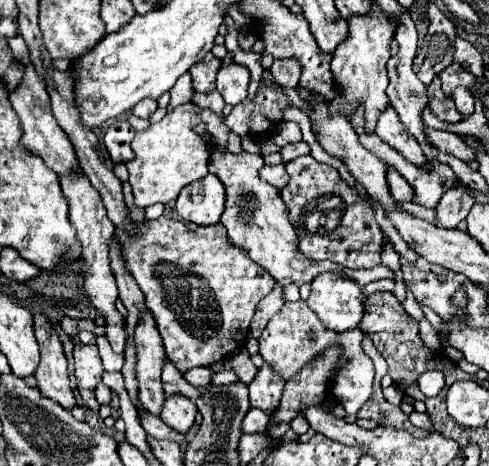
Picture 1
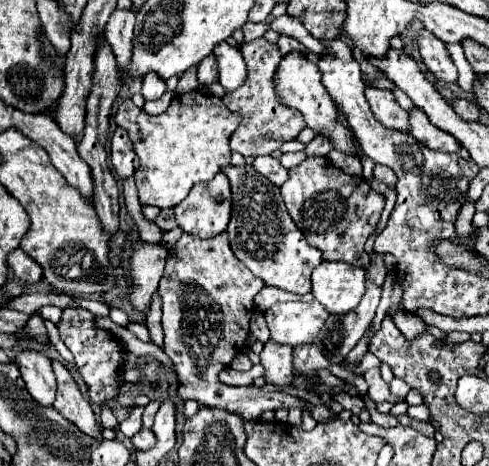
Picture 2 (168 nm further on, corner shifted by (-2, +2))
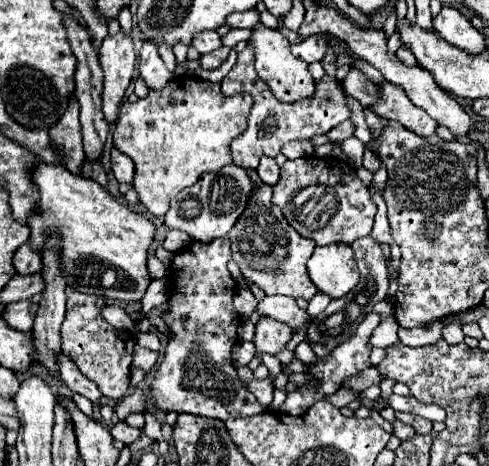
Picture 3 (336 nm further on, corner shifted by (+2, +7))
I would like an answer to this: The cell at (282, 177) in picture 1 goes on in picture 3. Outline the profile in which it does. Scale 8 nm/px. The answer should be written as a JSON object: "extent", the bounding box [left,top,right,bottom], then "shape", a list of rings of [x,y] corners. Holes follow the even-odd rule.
{"extent":[257,156,279,184],"shape":[[[261,156],[259,166],[257,166],[257,174],[265,184],[277,184],[279,182],[279,166],[275,162],[275,158],[269,156]]]}

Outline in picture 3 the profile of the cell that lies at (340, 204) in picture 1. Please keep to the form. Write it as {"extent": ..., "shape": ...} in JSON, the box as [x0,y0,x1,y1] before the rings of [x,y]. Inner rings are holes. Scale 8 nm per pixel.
{"extent":[273,156,377,246],"shape":[[[305,156],[299,162],[285,162],[285,166],[281,168],[281,180],[273,186],[273,202],[281,206],[287,222],[295,230],[303,238],[311,238],[317,246],[353,244],[353,240],[371,232],[373,218],[377,212],[369,188],[357,178],[357,172],[349,162],[319,160],[313,156]],[[307,186],[315,186],[313,196],[301,208],[295,208],[295,194]]]}

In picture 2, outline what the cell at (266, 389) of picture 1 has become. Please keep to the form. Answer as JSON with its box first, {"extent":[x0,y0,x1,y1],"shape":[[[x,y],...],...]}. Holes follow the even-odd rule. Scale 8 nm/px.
{"extent":[261,341,293,383],"shape":[[[267,341],[261,351],[261,365],[265,367],[265,379],[269,383],[289,383],[293,375],[293,347],[281,345],[275,341]]]}

